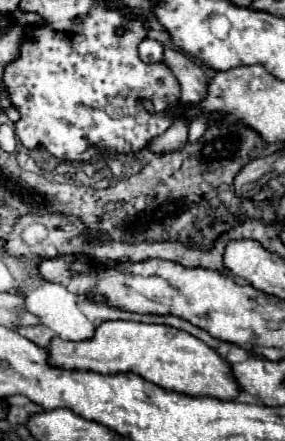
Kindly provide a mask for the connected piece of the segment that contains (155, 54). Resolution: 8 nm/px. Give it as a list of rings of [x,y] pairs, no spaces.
[[[144,39],[140,43],[140,59],[144,63],[156,63],[163,60],[163,45],[156,39]]]

